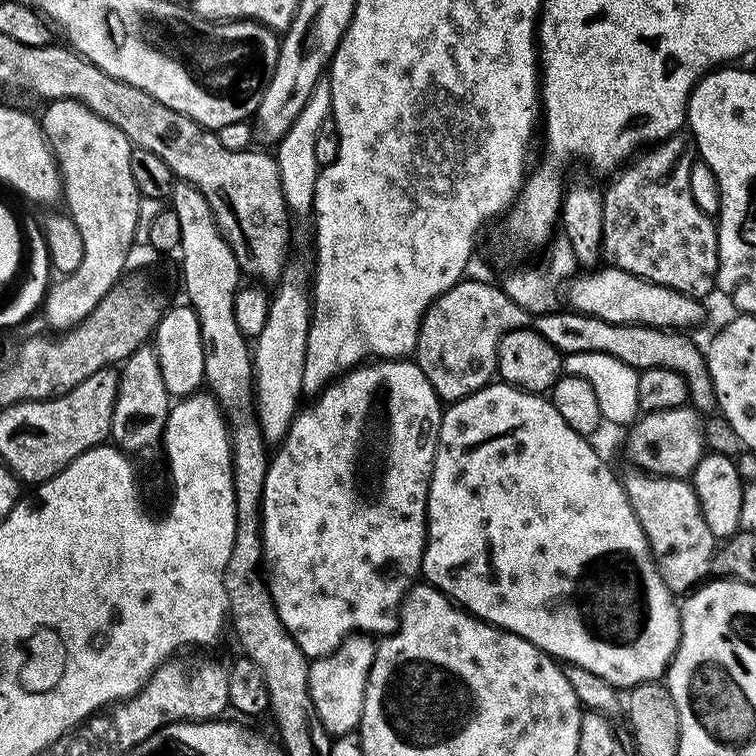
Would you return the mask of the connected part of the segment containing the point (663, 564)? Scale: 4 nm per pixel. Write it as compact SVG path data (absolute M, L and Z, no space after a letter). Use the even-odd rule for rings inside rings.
M639 470L629 473L622 480L624 492L646 534L652 559L673 594L691 593L713 575L712 559L718 556L717 538L710 534L710 526L706 526L706 518L702 518L702 510L691 483L687 479L650 476Z

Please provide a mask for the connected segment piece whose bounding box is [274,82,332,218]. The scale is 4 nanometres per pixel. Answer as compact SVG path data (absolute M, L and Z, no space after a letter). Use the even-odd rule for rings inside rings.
M328 82L317 84L314 94L302 106L302 114L294 118L294 126L286 130L286 134L275 145L274 155L278 174L282 182L282 194L286 198L286 206L293 217L312 216L314 202L314 186L320 173L320 163L314 154L314 146L318 143L318 130L322 130L322 122L326 122L332 115L332 85Z

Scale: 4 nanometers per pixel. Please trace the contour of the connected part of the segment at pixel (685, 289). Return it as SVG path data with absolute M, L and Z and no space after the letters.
M677 134L671 136L668 140L662 140L658 144L653 144L643 149L639 154L633 155L630 162L625 163L624 167L619 169L611 177L612 180L608 184L608 189L603 189L604 198L604 217L602 218L602 242L600 250L603 259L609 265L618 270L626 270L626 274L634 274L643 280L654 282L658 286L666 286L670 290L678 290L687 296L697 298L705 298L716 288L716 275L718 274L718 238L716 237L717 221L713 217L707 216L698 206L698 202L694 202L694 196L690 190L690 170L694 161L697 159L698 153L694 147L694 141L691 135Z

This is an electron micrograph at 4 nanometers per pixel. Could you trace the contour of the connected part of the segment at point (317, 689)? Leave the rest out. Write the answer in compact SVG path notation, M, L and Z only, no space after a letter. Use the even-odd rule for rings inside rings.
M357 634L349 637L328 656L315 657L308 665L308 689L312 699L312 712L315 719L333 737L346 735L359 729L362 718L362 706L366 702L366 682L370 678L370 666L374 666L377 641L368 634Z

